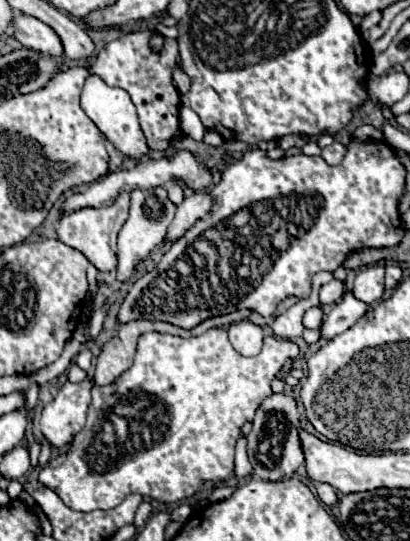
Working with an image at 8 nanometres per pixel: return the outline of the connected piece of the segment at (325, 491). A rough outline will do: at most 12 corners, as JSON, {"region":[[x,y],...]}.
{"region":[[327,483],[317,485],[317,494],[329,506],[337,504],[337,490]]}

